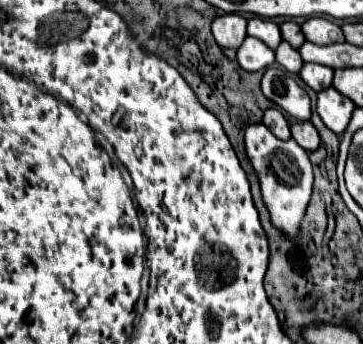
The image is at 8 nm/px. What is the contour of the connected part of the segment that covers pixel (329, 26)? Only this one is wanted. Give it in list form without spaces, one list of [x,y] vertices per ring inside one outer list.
[[[309,18],[303,26],[303,34],[309,42],[315,44],[335,44],[335,42],[345,42],[345,36],[341,28],[325,18]]]

